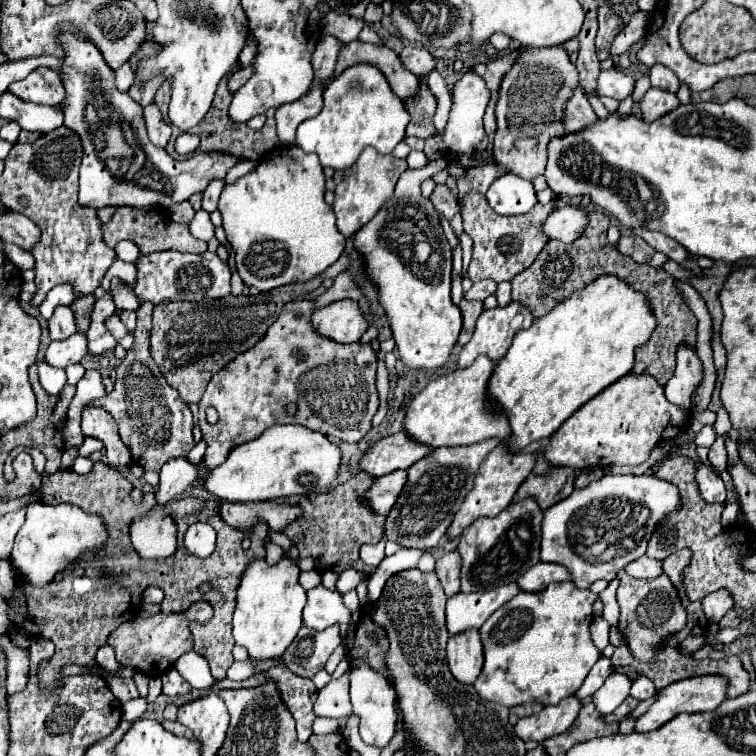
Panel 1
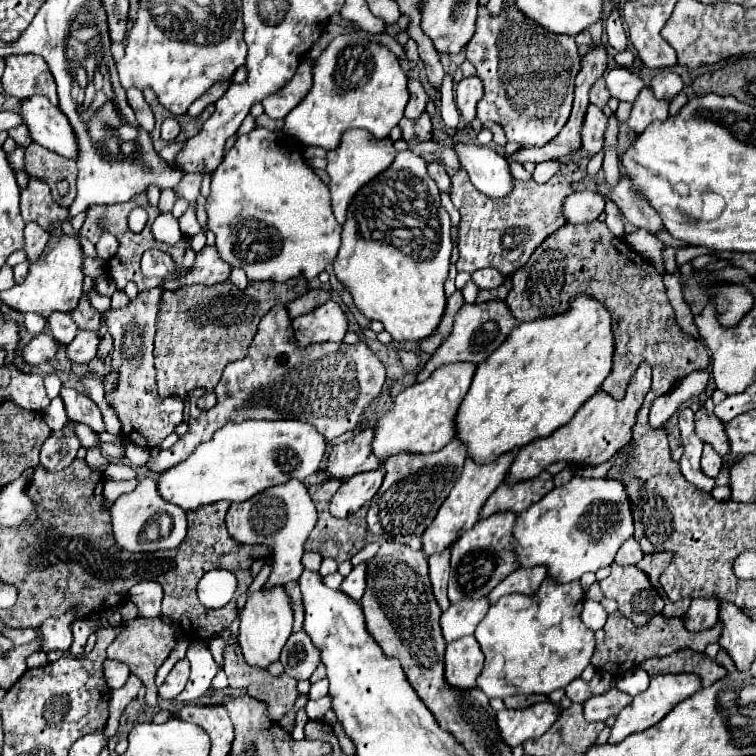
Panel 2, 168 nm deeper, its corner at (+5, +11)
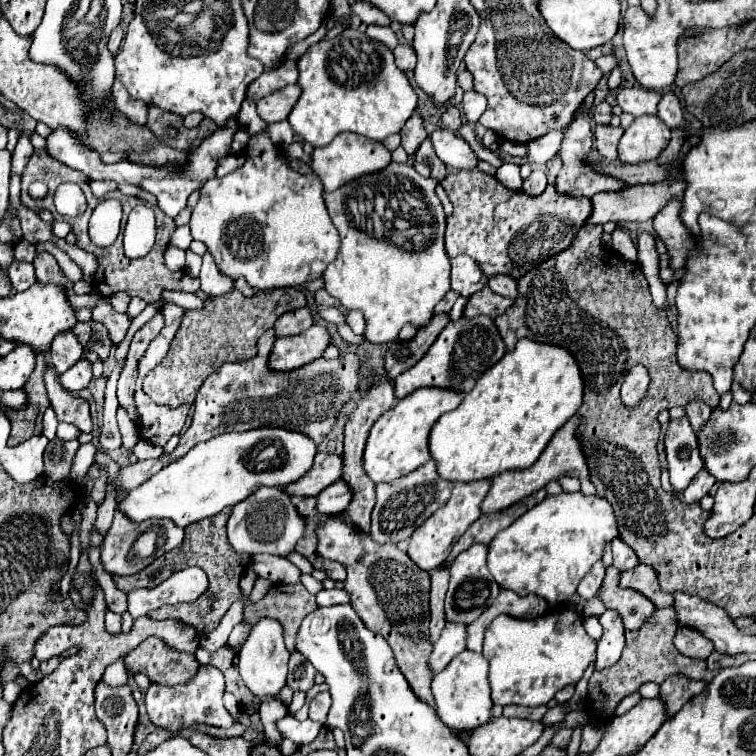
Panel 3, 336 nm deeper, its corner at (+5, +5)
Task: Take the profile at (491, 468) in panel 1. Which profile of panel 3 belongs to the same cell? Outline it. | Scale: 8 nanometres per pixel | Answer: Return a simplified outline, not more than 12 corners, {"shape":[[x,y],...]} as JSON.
{"shape":[[490,482],[454,486],[446,506],[418,526],[408,556],[442,566],[476,522]]}

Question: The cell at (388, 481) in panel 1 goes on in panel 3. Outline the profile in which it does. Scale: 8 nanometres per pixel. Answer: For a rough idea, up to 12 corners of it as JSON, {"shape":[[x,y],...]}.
{"shape":[[342,480],[318,496],[318,512],[336,516],[350,502]]}

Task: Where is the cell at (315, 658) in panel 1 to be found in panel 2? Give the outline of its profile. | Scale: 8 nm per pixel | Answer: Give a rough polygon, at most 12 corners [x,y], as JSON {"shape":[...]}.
{"shape":[[292,632],[282,648],[284,672],[308,680],[320,664],[310,636]]}

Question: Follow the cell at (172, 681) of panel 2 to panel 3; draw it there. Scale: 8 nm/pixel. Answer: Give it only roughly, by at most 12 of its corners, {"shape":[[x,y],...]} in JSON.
{"shape":[[202,666],[190,684],[152,684],[146,712],[178,736],[198,724],[230,728],[224,676]]}

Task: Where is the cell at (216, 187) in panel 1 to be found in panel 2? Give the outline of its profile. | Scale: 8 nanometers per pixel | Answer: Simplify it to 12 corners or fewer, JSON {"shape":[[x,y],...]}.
{"shape":[[190,172],[182,178],[176,192],[188,202],[200,196],[204,174]]}

